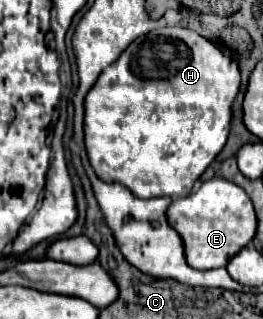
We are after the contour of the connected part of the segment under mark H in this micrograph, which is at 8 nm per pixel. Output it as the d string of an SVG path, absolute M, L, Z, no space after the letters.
M166 26L154 32L148 32L140 38L136 38L118 58L118 62L110 64L94 84L94 88L86 96L86 116L84 116L84 134L86 134L86 150L92 168L96 170L98 178L104 182L118 182L124 184L136 198L158 198L158 196L188 196L192 192L194 182L204 174L204 170L212 164L212 160L218 156L218 152L224 148L230 132L230 120L232 120L232 104L240 90L240 68L234 60L230 60L226 54L222 54L212 42L202 38L200 34L182 28L182 26Z

